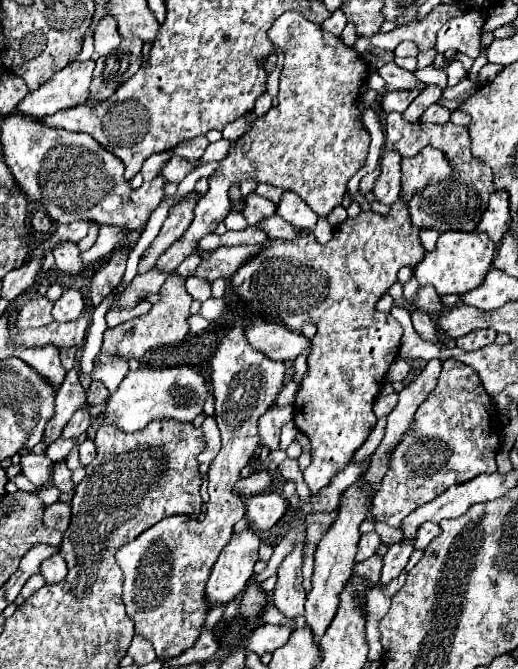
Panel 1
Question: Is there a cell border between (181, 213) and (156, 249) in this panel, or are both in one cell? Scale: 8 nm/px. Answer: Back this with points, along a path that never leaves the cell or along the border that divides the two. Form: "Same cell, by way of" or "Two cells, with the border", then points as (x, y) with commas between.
Same cell, by way of (163, 231)

